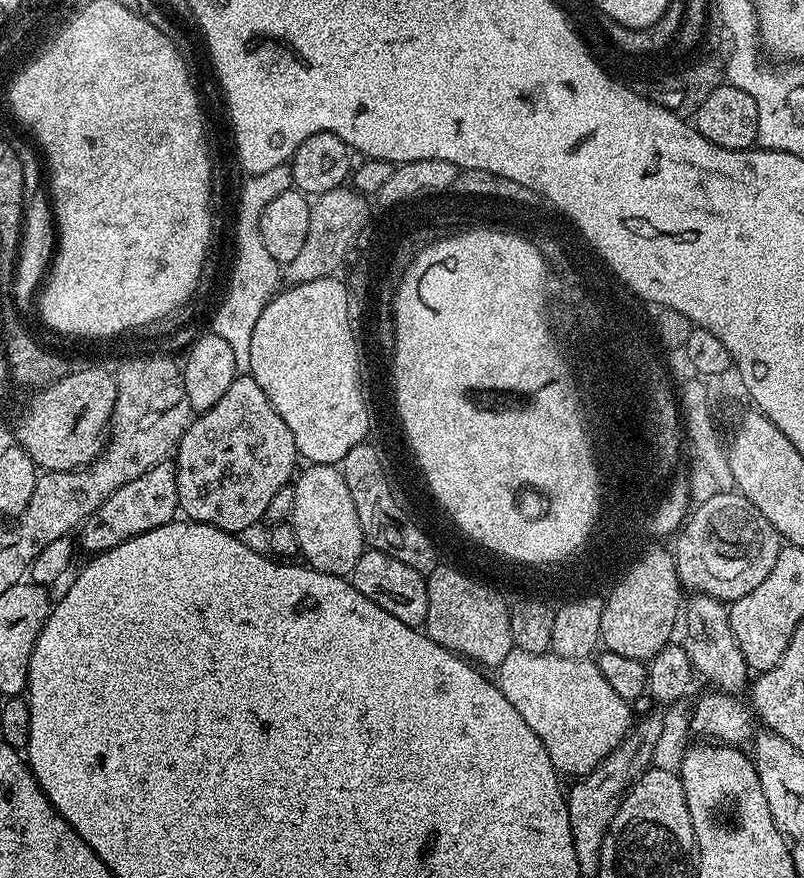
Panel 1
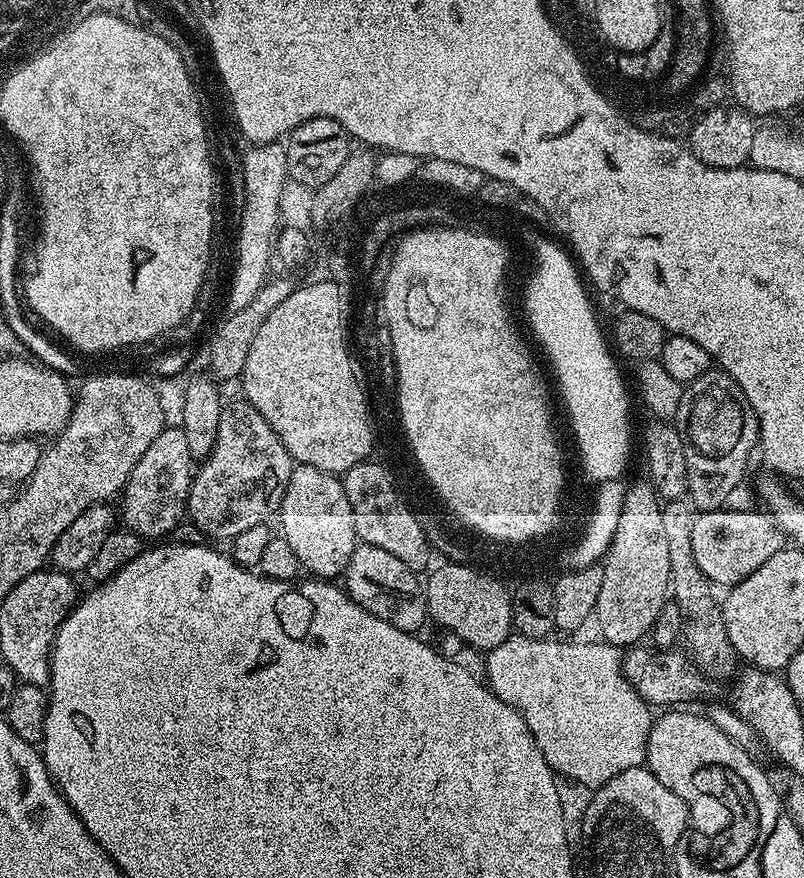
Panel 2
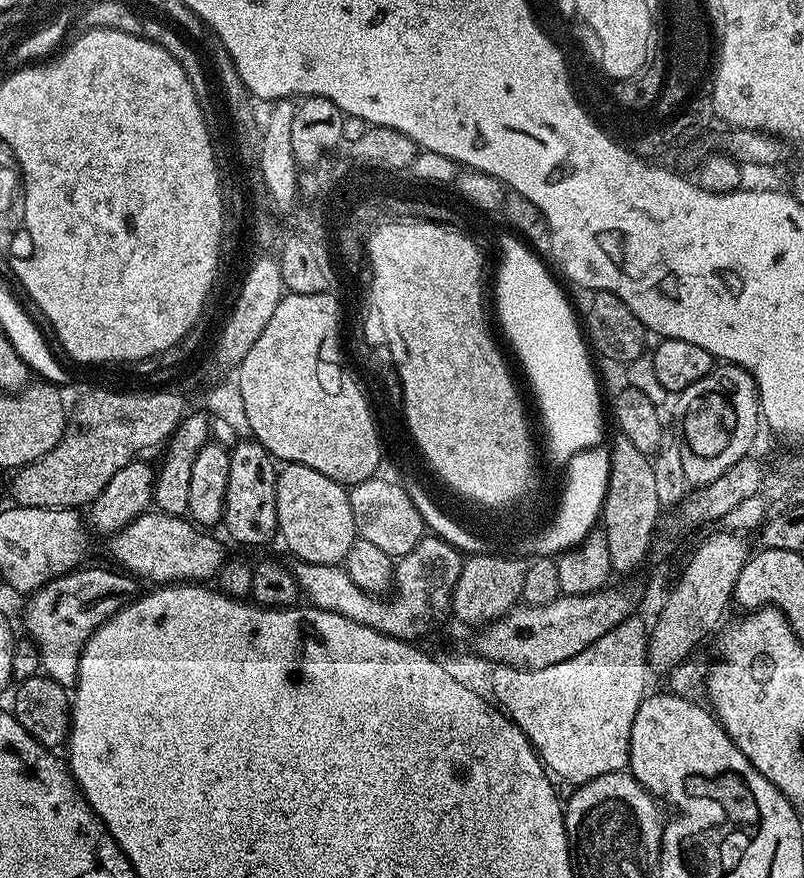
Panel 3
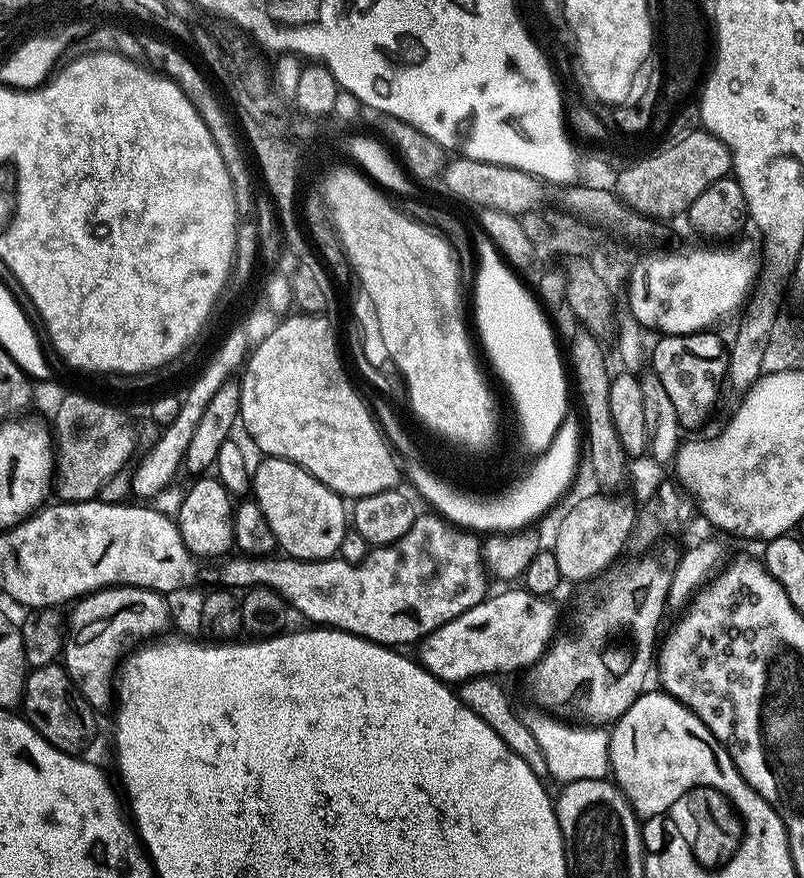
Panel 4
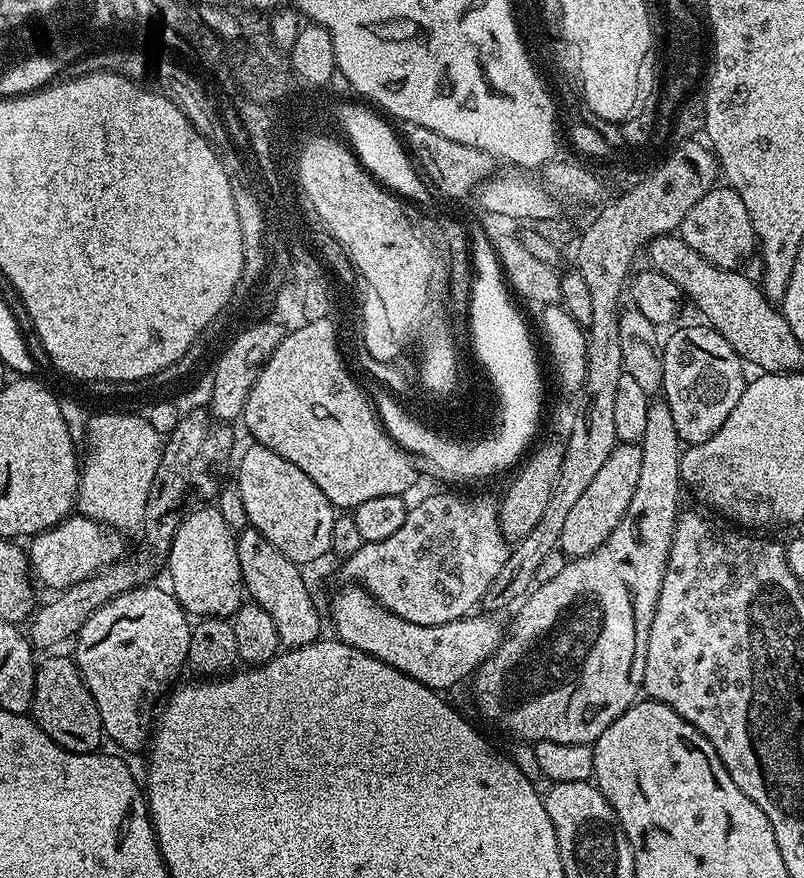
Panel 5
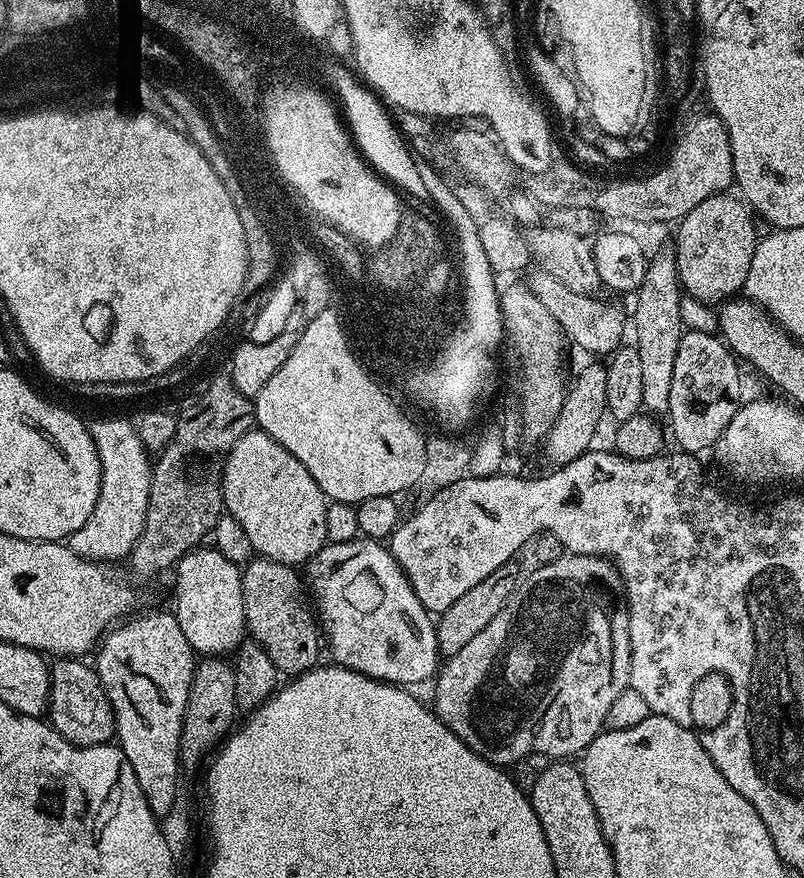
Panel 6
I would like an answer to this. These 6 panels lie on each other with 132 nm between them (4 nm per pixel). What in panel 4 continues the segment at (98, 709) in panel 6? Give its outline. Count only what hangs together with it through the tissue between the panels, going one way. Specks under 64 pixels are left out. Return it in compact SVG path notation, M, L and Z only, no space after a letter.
M59 663L47 664L41 668L33 668L24 677L24 699L22 701L22 715L29 724L46 738L58 750L73 754L84 754L84 751L92 744L92 739L96 736L96 716L97 713L82 698L82 694L74 686L74 682L68 676L68 671Z

